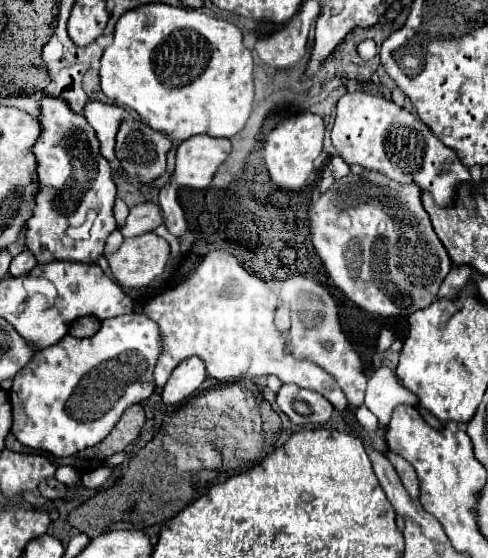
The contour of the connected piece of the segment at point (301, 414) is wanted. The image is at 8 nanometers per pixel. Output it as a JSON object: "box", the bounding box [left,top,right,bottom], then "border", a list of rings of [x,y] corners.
{"box":[277,384,333,426],"border":[[[283,384],[279,388],[277,406],[289,416],[293,424],[299,426],[325,424],[333,414],[333,408],[329,406],[327,398],[293,384]]]}

